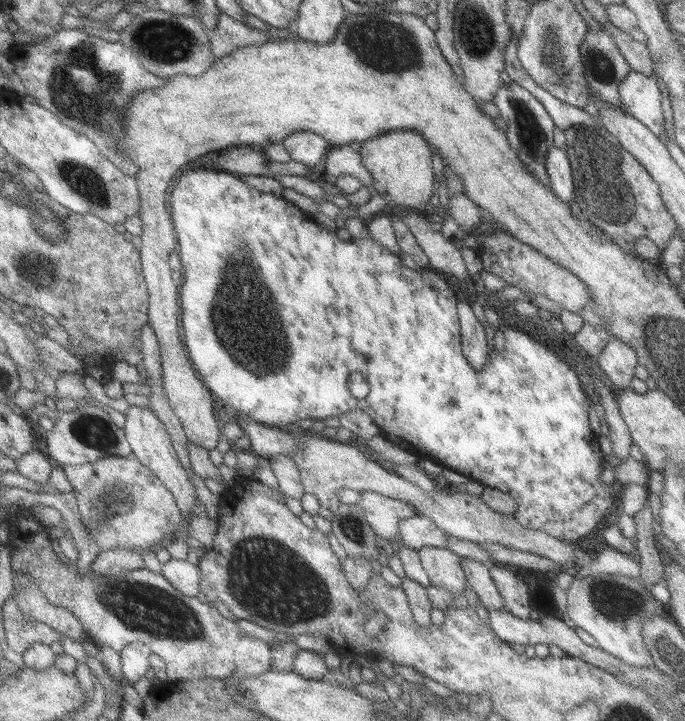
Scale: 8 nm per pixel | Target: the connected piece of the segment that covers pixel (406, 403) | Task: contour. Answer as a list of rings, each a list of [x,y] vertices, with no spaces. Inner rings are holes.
[[[215,167],[207,168],[205,170],[193,170],[185,172],[178,179],[176,186],[171,192],[171,217],[175,220],[175,229],[176,234],[178,234],[179,239],[179,250],[177,251],[181,260],[181,267],[184,270],[181,283],[181,303],[182,303],[182,328],[184,330],[184,340],[186,342],[187,352],[189,352],[191,357],[191,362],[195,366],[195,370],[199,371],[199,376],[203,378],[203,382],[207,383],[207,386],[210,387],[210,390],[217,398],[220,398],[223,401],[223,406],[229,409],[232,413],[236,412],[240,416],[247,417],[252,419],[252,422],[256,424],[261,424],[270,428],[282,429],[283,426],[287,424],[298,424],[299,420],[305,420],[305,418],[310,417],[311,419],[316,420],[325,420],[327,416],[340,416],[349,410],[357,410],[361,408],[367,416],[372,420],[372,422],[377,426],[377,429],[380,431],[380,434],[387,439],[391,444],[398,446],[401,450],[406,450],[411,453],[414,457],[418,459],[428,459],[443,468],[448,468],[449,470],[454,470],[459,474],[465,476],[468,479],[473,481],[478,481],[484,487],[488,486],[489,488],[495,488],[495,490],[500,490],[505,494],[509,494],[517,504],[517,509],[512,514],[512,517],[515,519],[517,524],[520,524],[523,528],[541,530],[545,534],[549,534],[553,538],[564,541],[565,543],[572,543],[574,540],[577,540],[579,536],[585,536],[591,531],[597,531],[604,524],[604,516],[608,512],[613,511],[616,502],[617,494],[619,488],[616,485],[607,486],[601,480],[601,470],[603,465],[601,464],[602,454],[599,450],[597,435],[593,434],[588,426],[587,413],[589,412],[589,399],[583,394],[579,382],[577,382],[577,376],[573,374],[573,370],[569,370],[555,353],[549,352],[547,348],[543,348],[539,342],[531,340],[529,334],[523,334],[523,332],[517,332],[517,330],[501,330],[501,332],[495,332],[495,340],[493,340],[493,352],[489,356],[489,364],[484,366],[482,370],[473,370],[467,360],[463,358],[461,349],[460,349],[460,334],[458,332],[458,320],[456,314],[456,297],[454,293],[448,288],[447,279],[439,276],[439,274],[433,272],[425,272],[425,278],[421,282],[421,276],[419,272],[413,272],[412,269],[403,268],[401,260],[395,256],[395,253],[385,249],[381,245],[375,243],[371,237],[363,237],[359,239],[348,239],[341,240],[339,236],[334,231],[325,230],[321,228],[319,222],[315,222],[312,215],[305,213],[299,206],[294,206],[293,204],[287,202],[285,198],[276,196],[275,194],[266,193],[263,191],[256,190],[252,188],[249,183],[243,180],[240,176],[235,176],[230,174],[230,172],[218,170]],[[353,372],[359,372],[367,382],[369,382],[369,394],[367,394],[362,400],[359,400],[349,392],[349,376]]]

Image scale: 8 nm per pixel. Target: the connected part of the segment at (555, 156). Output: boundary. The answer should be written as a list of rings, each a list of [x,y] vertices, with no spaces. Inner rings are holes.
[[[554,146],[549,148],[544,159],[544,170],[548,177],[550,192],[564,204],[568,204],[572,200],[574,189],[566,153]]]

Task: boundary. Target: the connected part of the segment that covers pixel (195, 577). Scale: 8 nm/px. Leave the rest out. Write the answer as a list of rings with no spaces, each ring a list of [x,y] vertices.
[[[169,559],[161,566],[161,573],[183,594],[197,597],[201,593],[201,569],[186,559]]]

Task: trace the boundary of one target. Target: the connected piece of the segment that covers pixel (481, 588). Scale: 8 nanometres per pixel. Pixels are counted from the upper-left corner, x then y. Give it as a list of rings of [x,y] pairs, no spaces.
[[[462,559],[461,566],[466,578],[466,584],[475,592],[479,598],[478,605],[483,606],[486,610],[504,610],[501,597],[489,570],[479,562],[469,559]]]

